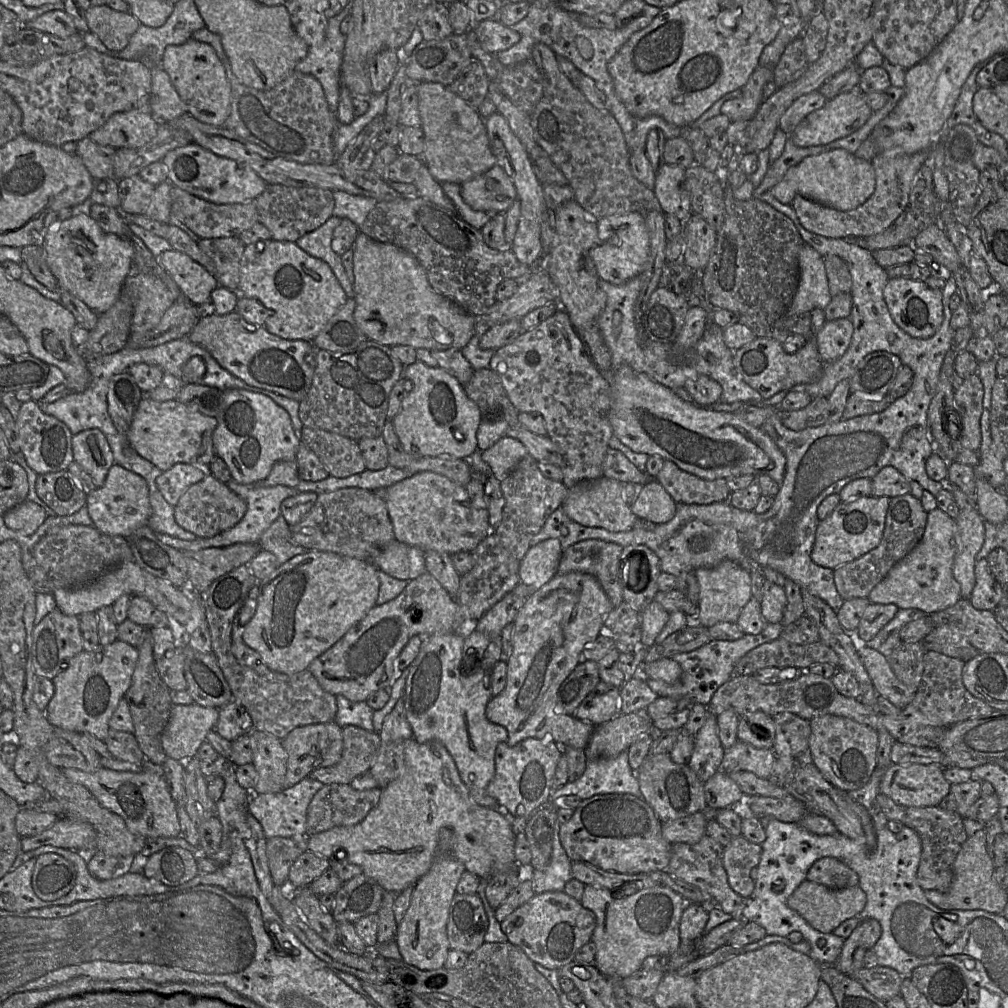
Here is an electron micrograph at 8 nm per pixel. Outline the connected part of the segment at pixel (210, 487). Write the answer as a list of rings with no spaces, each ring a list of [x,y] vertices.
[[[213,475],[191,485],[180,497],[174,507],[176,522],[185,530],[194,533],[197,537],[210,538],[233,528],[244,517],[247,503],[227,485],[217,480]]]

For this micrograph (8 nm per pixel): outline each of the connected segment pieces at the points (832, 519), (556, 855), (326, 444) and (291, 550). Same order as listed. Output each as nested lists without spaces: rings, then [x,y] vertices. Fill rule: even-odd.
[[[866,496],[839,503],[828,517],[818,523],[811,552],[812,561],[819,566],[834,570],[876,548],[883,536],[890,499]]]
[[[556,816],[556,824],[554,824],[554,835],[553,835],[553,845],[552,845],[552,855],[551,855],[551,860],[548,864],[548,866],[546,866],[544,869],[541,870],[533,870],[532,869],[532,888],[535,894],[541,894],[543,892],[551,892],[551,891],[563,891],[565,884],[571,880],[573,878],[573,874],[572,874],[572,869],[571,869],[571,860],[569,859],[569,857],[567,856],[561,841],[560,841],[560,837],[559,837],[559,827],[560,827],[560,823],[557,820],[557,816]]]
[[[306,426],[301,429],[299,437],[334,477],[346,478],[367,469],[358,443],[353,439]]]
[[[281,515],[263,533],[259,544],[263,550],[274,553],[280,565],[309,551],[293,542],[290,526]]]

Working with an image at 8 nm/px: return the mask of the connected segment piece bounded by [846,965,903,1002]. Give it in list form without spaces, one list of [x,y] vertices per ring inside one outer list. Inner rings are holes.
[[[877,965],[862,967],[849,975],[877,999],[887,1002],[900,995],[903,976],[893,968]]]

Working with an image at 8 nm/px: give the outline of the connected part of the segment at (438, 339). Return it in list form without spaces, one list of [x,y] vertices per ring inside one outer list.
[[[359,233],[352,246],[354,282],[351,284],[356,306],[353,317],[368,339],[392,347],[408,345],[415,349],[461,350],[475,333],[475,316],[436,292],[417,258],[391,243],[384,243]]]

